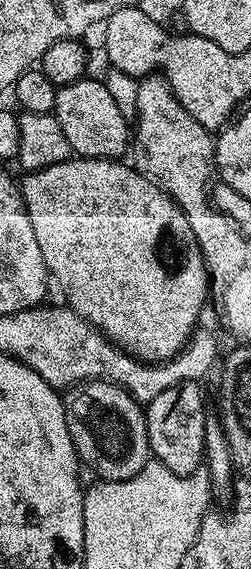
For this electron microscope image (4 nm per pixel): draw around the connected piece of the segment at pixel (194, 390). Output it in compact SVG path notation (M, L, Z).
M195 380L178 382L170 386L170 390L162 390L162 394L146 406L149 453L166 466L166 470L174 470L174 474L188 476L205 463L204 443L209 413L204 410L204 392L200 387Z

